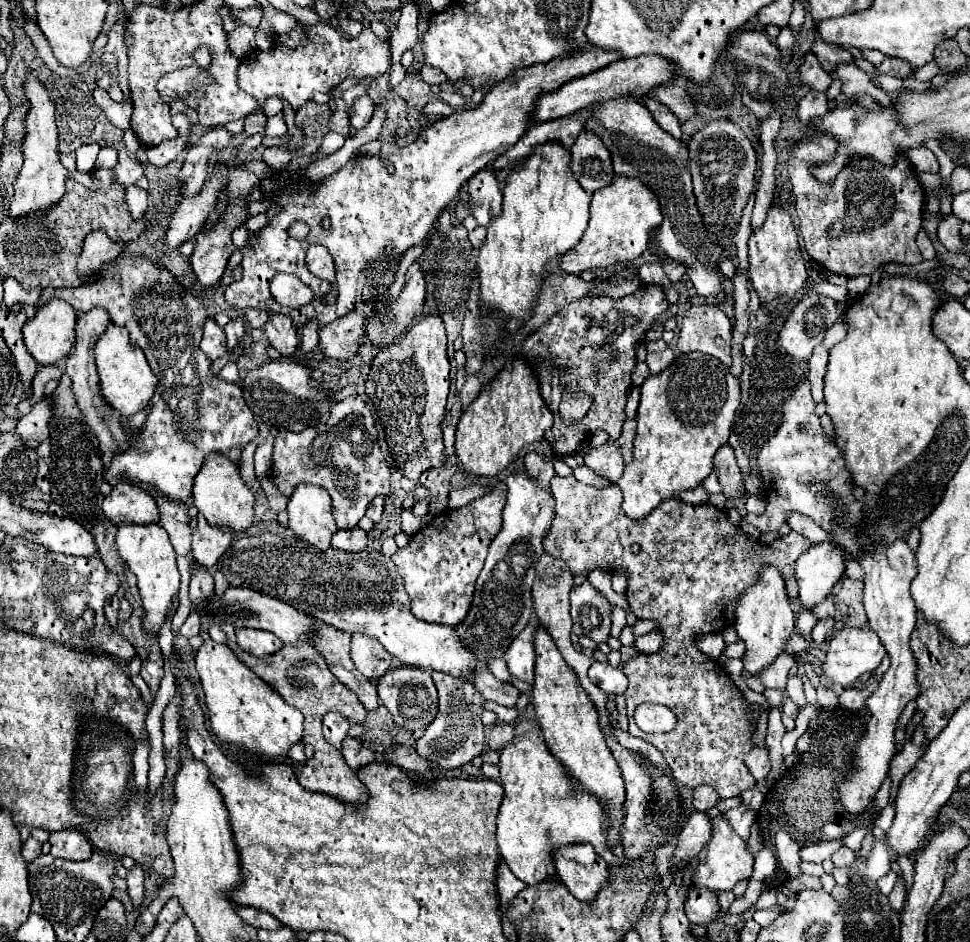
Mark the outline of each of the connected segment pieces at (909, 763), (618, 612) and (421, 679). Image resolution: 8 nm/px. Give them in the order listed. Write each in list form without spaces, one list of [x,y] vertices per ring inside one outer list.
[[[906,740],[902,752],[898,756],[892,758],[892,766],[890,766],[890,776],[892,776],[892,794],[890,800],[894,800],[896,796],[896,788],[900,784],[900,780],[908,774],[908,770],[914,768],[916,760],[924,754],[924,746],[914,746],[910,740]]]
[[[612,608],[612,636],[614,638],[620,638],[620,632],[624,630],[624,626],[626,626],[626,612],[622,610],[622,608]]]
[[[392,668],[388,670],[380,680],[378,680],[378,700],[382,706],[386,706],[386,710],[392,714],[392,718],[396,720],[396,726],[400,728],[408,728],[410,732],[416,730],[424,730],[438,712],[438,690],[430,678],[428,672],[424,672],[422,668]]]

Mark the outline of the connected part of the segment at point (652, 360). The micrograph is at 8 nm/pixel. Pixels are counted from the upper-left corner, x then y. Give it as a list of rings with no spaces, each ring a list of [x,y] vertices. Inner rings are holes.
[[[666,348],[666,350],[664,350],[664,352],[660,352],[660,354],[648,354],[646,364],[650,366],[652,374],[658,374],[658,372],[666,370],[666,368],[670,366],[670,362],[672,362],[672,360],[674,360],[674,352],[672,352],[670,348]]]

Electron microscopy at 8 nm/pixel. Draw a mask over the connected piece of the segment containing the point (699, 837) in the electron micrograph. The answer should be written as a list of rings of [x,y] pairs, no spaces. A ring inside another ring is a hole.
[[[692,812],[688,822],[684,824],[680,836],[678,836],[678,846],[674,850],[672,858],[672,868],[670,870],[680,870],[684,864],[688,864],[698,852],[708,844],[712,838],[712,818],[706,812]]]

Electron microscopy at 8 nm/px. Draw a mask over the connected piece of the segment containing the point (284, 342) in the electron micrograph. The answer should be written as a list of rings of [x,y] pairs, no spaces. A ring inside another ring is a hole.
[[[270,312],[270,320],[262,326],[266,340],[274,346],[282,356],[292,356],[298,346],[298,330],[292,320],[284,314]]]

